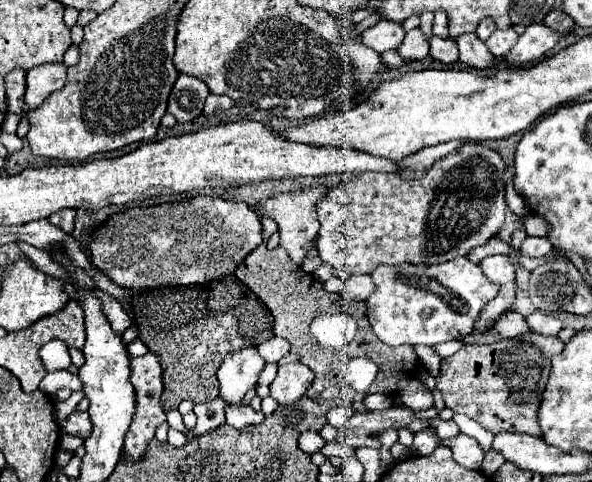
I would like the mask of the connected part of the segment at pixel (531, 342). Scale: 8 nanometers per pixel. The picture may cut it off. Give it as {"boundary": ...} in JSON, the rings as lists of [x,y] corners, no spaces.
{"boundary":[[[535,332],[487,346],[465,344],[459,352],[441,360],[437,388],[441,390],[447,408],[467,414],[491,434],[525,432],[543,438],[537,420],[539,392],[545,390],[553,354],[559,354],[561,350],[563,342],[557,336],[541,336]]]}

